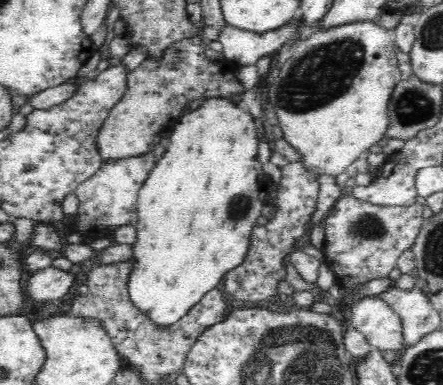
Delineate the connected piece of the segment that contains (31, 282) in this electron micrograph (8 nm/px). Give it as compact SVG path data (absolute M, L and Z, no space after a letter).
M49 266L42 270L37 270L27 276L25 280L25 299L30 298L38 304L42 301L52 302L61 299L75 283L75 275L69 271L59 270Z

